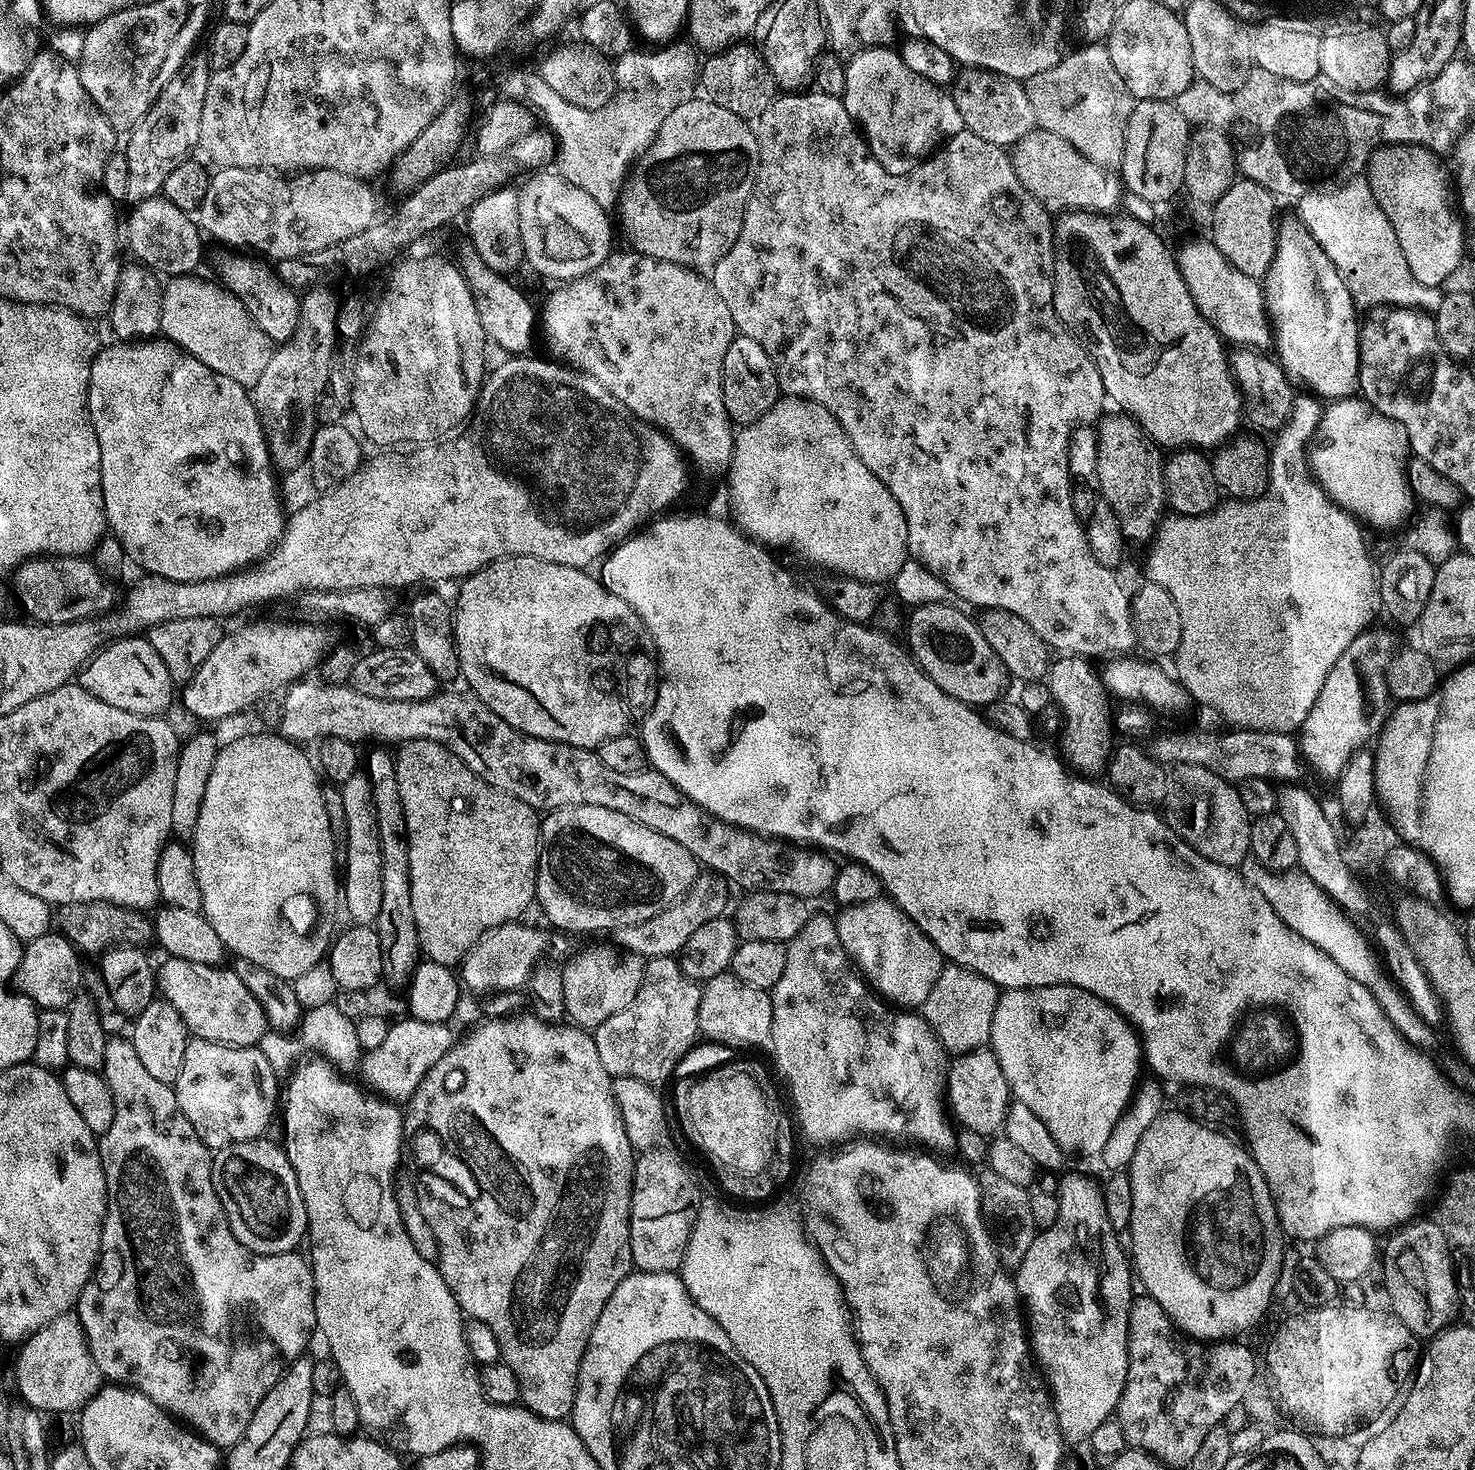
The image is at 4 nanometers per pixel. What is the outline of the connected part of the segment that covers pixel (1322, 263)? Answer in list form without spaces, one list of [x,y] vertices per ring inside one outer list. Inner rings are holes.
[[[1299,215],[1283,217],[1283,227],[1276,234],[1276,249],[1274,250],[1274,258],[1270,262],[1270,270],[1265,274],[1262,281],[1264,289],[1264,311],[1270,321],[1270,328],[1274,333],[1274,351],[1275,359],[1281,368],[1288,375],[1289,381],[1293,385],[1301,384],[1301,389],[1307,390],[1311,395],[1317,398],[1323,398],[1325,401],[1343,400],[1352,398],[1357,395],[1360,386],[1360,326],[1361,321],[1356,320],[1358,309],[1356,303],[1352,301],[1350,290],[1346,286],[1346,282],[1342,282],[1342,274],[1338,274],[1338,270],[1334,266],[1334,262],[1330,262],[1330,258],[1326,258],[1326,250],[1322,250],[1322,246],[1318,246],[1318,242],[1314,242],[1314,234],[1310,234],[1310,230],[1306,230],[1306,226],[1301,222]]]

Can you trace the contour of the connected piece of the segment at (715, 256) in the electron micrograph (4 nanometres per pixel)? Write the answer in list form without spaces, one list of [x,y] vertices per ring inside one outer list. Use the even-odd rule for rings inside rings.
[[[706,98],[682,102],[682,106],[662,122],[648,147],[636,157],[619,189],[619,231],[620,228],[624,231],[633,252],[687,268],[710,270],[727,254],[730,246],[734,246],[738,230],[742,230],[742,218],[756,181],[759,161],[756,133],[749,121],[730,114],[730,110]]]

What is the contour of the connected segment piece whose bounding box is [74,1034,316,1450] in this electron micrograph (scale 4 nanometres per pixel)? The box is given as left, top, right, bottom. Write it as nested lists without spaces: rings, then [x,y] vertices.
[[[124,1034],[109,1035],[106,1042],[106,1058],[102,1069],[104,1081],[110,1086],[110,1094],[114,1098],[114,1122],[110,1130],[99,1137],[102,1170],[106,1174],[106,1190],[108,1191],[108,1209],[104,1215],[104,1229],[100,1239],[100,1255],[96,1261],[96,1270],[86,1282],[80,1300],[74,1309],[80,1317],[80,1325],[84,1328],[84,1337],[88,1340],[88,1349],[98,1366],[101,1377],[110,1379],[120,1386],[140,1392],[150,1402],[158,1405],[163,1412],[183,1422],[191,1431],[201,1435],[210,1444],[221,1450],[227,1450],[237,1444],[246,1434],[246,1426],[250,1426],[250,1418],[254,1418],[254,1410],[258,1402],[278,1382],[286,1365],[305,1355],[308,1339],[316,1328],[316,1307],[314,1306],[314,1282],[312,1266],[295,1251],[283,1252],[277,1256],[257,1256],[255,1252],[242,1246],[238,1238],[230,1230],[230,1222],[226,1218],[226,1210],[222,1210],[222,1202],[218,1202],[218,1194],[212,1185],[213,1153],[204,1145],[202,1138],[190,1126],[186,1114],[176,1101],[176,1089],[166,1082],[158,1082],[147,1072],[144,1064],[134,1051],[131,1039]]]

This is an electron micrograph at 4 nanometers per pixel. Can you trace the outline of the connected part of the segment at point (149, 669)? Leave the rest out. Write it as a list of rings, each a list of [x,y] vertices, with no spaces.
[[[140,634],[113,639],[80,669],[78,682],[94,698],[102,698],[109,706],[118,706],[118,710],[130,710],[130,714],[143,716],[165,715],[164,711],[172,704],[174,682],[166,662],[158,658],[158,650]]]

